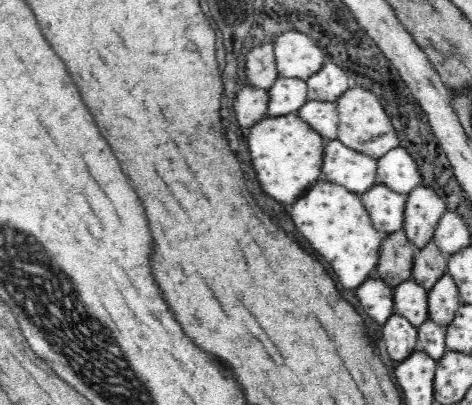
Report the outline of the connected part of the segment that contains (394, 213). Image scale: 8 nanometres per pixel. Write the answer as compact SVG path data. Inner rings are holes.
M378 183L361 197L374 227L381 234L387 236L403 230L406 195Z

